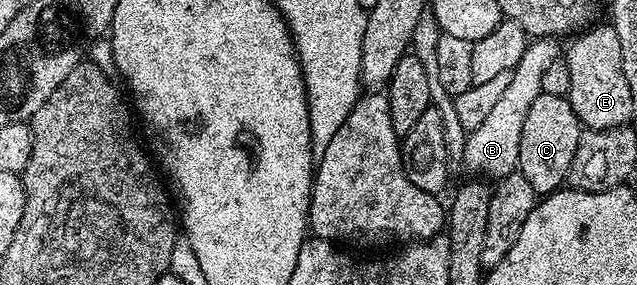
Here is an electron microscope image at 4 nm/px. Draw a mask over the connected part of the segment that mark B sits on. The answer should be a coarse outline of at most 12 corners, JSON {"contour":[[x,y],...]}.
{"contour":[[554,37],[527,42],[508,89],[466,136],[460,163],[497,181],[520,157],[520,129],[560,57]]}

